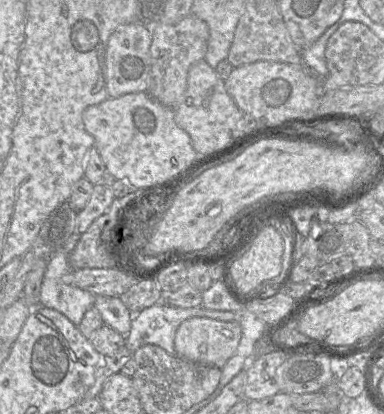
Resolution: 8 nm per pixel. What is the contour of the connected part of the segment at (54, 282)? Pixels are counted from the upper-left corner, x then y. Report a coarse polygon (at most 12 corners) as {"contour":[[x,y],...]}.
{"contour":[[73,232],[49,259],[40,306],[77,327],[96,296],[63,283],[69,255],[82,234]]}

